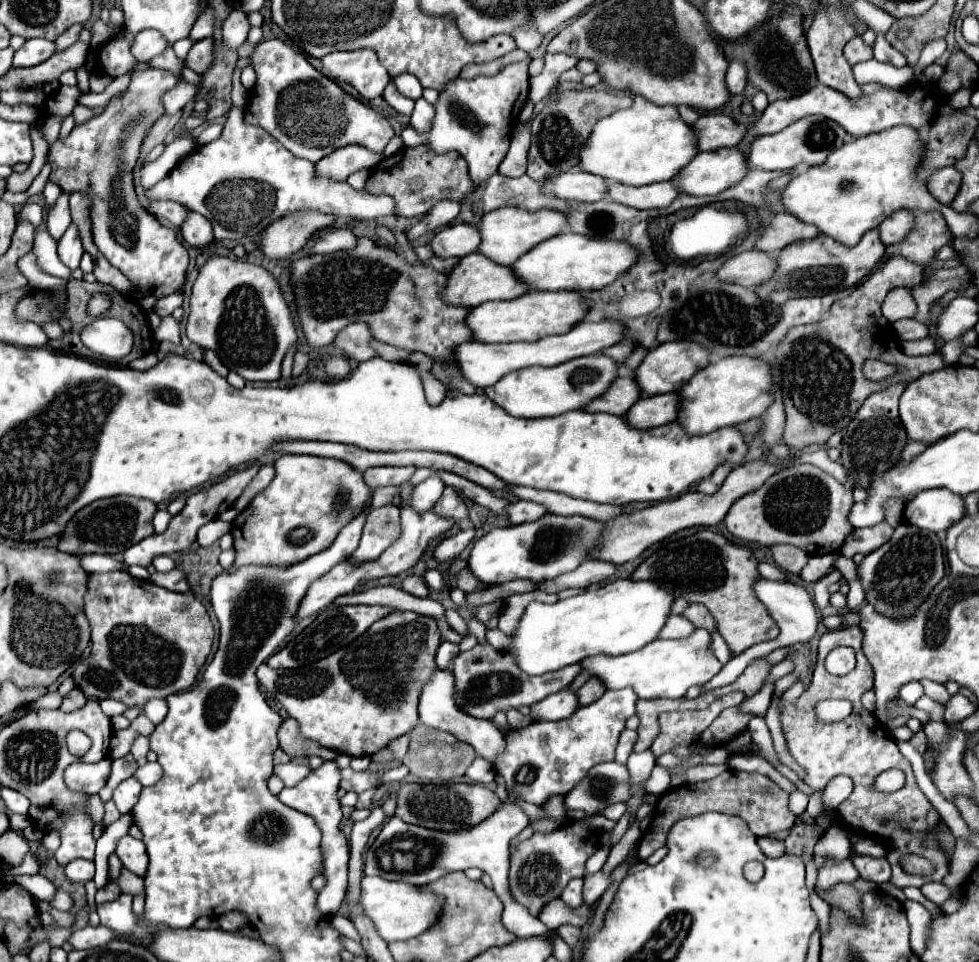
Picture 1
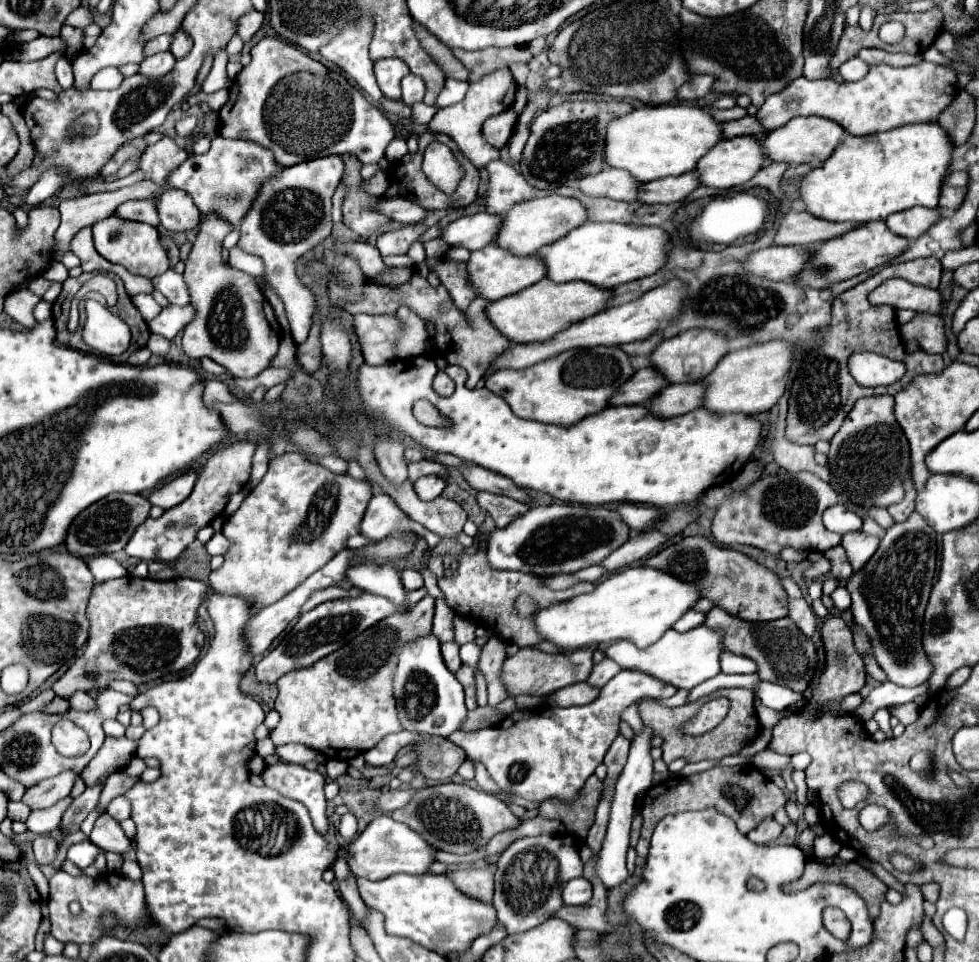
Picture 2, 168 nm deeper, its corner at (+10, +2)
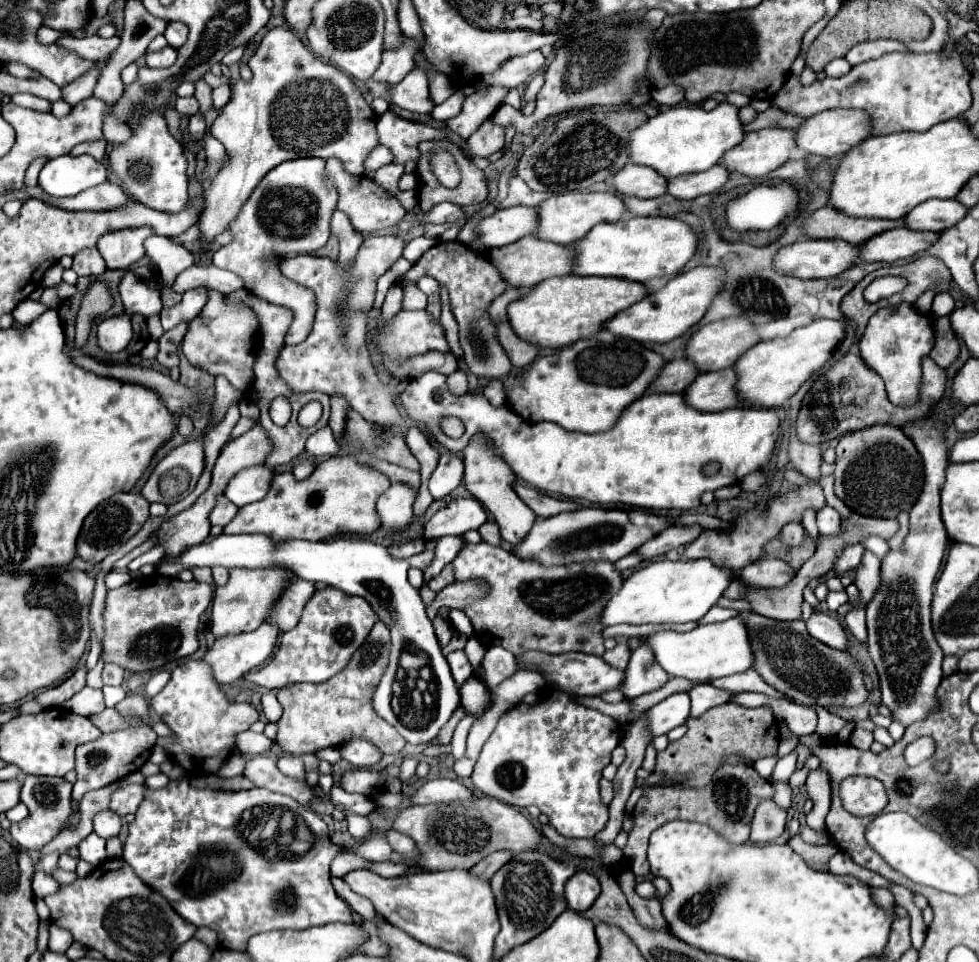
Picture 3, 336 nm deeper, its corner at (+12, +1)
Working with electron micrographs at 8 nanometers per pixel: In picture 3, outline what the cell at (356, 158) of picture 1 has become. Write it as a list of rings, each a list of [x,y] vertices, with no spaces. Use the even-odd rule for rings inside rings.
[[[315,157],[293,159],[271,169],[261,183],[255,187],[251,197],[243,203],[235,221],[229,223],[227,231],[233,235],[229,245],[223,245],[213,253],[213,265],[229,269],[243,279],[243,285],[255,297],[291,307],[295,319],[285,333],[285,343],[301,343],[313,325],[315,295],[303,285],[279,275],[275,263],[267,263],[265,257],[287,257],[287,253],[313,253],[321,249],[329,239],[329,221],[337,205],[337,191],[325,175],[325,161]],[[303,189],[303,191],[283,191]]]

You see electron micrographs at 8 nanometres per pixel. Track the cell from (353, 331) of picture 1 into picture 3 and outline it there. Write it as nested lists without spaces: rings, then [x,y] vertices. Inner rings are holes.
[[[401,311],[391,321],[379,323],[377,347],[387,357],[411,357],[427,351],[451,353],[439,321],[423,311]]]

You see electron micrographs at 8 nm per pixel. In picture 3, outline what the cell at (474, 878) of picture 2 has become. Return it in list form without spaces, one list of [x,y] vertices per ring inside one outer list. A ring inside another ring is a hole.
[[[509,851],[491,853],[491,855],[485,857],[483,861],[479,861],[479,863],[471,869],[471,873],[477,873],[477,875],[483,877],[483,879],[491,879],[491,877],[497,873],[497,869],[501,869],[501,865],[505,865],[511,857],[513,857],[513,853],[509,853]]]

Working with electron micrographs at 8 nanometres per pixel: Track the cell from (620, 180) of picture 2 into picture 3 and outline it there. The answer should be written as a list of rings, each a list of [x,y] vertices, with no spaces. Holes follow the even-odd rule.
[[[625,165],[615,177],[613,187],[623,195],[635,195],[635,197],[661,197],[665,195],[667,179],[661,177],[655,169],[649,169],[645,165]]]

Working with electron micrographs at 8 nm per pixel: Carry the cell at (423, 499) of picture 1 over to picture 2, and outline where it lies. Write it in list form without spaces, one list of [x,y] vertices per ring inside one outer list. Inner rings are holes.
[[[423,476],[419,478],[413,488],[415,488],[415,494],[421,498],[421,500],[433,500],[437,496],[441,496],[443,488],[447,486],[447,482],[439,476]]]

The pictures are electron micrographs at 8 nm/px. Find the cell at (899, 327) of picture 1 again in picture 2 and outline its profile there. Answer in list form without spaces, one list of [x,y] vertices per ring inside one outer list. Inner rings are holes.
[[[919,314],[917,320],[899,326],[903,340],[915,340],[921,350],[941,354],[947,346],[943,320],[937,314]]]

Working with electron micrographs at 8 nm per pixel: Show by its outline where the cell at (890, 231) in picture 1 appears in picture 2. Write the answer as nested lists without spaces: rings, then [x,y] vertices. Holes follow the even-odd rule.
[[[909,208],[907,212],[897,212],[891,214],[885,224],[887,228],[897,234],[903,236],[907,240],[915,240],[919,238],[931,224],[935,224],[941,218],[941,210],[939,208]]]

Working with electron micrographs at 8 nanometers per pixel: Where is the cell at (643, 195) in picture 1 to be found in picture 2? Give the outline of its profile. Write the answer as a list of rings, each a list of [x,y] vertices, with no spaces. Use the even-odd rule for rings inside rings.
[[[687,172],[681,176],[659,178],[639,186],[637,200],[643,204],[671,204],[683,200],[689,192],[699,186],[697,172]]]

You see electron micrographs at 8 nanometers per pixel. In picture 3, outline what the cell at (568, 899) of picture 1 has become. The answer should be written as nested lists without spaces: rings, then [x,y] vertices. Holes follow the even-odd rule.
[[[577,871],[565,885],[565,899],[567,905],[575,911],[585,911],[593,905],[601,891],[601,885],[597,883],[597,877],[587,871]]]

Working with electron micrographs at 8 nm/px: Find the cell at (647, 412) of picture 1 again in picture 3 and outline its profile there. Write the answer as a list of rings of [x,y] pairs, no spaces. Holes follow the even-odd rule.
[[[733,367],[701,373],[689,389],[685,389],[685,399],[699,411],[737,409],[741,407],[741,401],[737,401],[737,389],[733,389],[735,383],[737,373],[733,373]]]

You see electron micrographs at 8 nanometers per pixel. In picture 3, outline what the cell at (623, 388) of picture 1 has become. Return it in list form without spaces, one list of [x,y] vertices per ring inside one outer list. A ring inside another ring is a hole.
[[[687,357],[681,359],[673,359],[669,363],[665,363],[665,367],[661,369],[659,377],[655,379],[655,383],[651,385],[649,391],[653,393],[683,393],[683,389],[687,389],[691,385],[691,381],[699,375],[699,371],[695,371],[697,367],[693,367],[693,363]]]

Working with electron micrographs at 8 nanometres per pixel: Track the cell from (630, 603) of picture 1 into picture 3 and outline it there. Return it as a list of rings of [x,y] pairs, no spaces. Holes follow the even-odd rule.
[[[663,559],[649,563],[625,579],[619,593],[615,593],[607,603],[601,615],[601,623],[609,627],[617,623],[643,625],[643,623],[699,621],[721,599],[723,591],[735,577],[737,573],[733,569],[719,567],[709,559],[697,559],[697,561]]]

